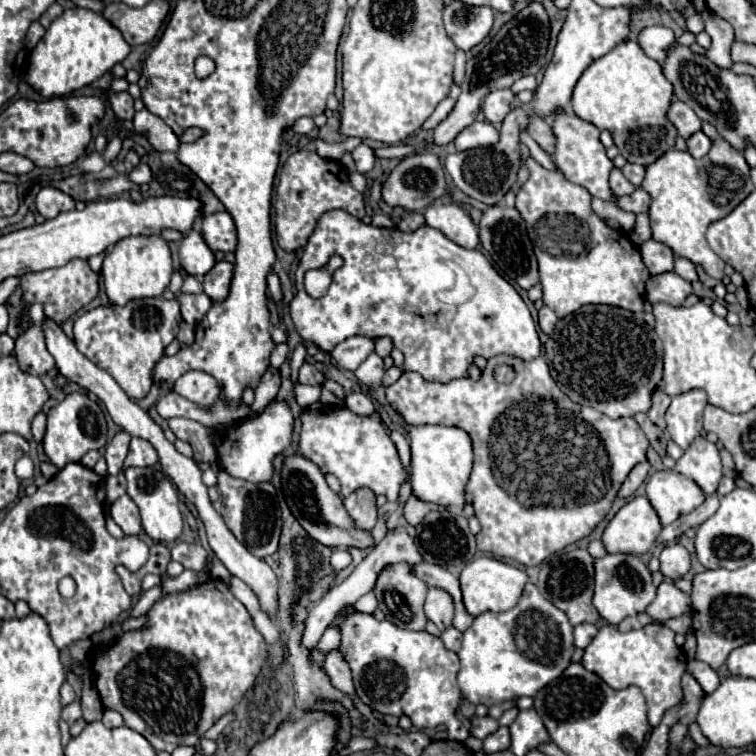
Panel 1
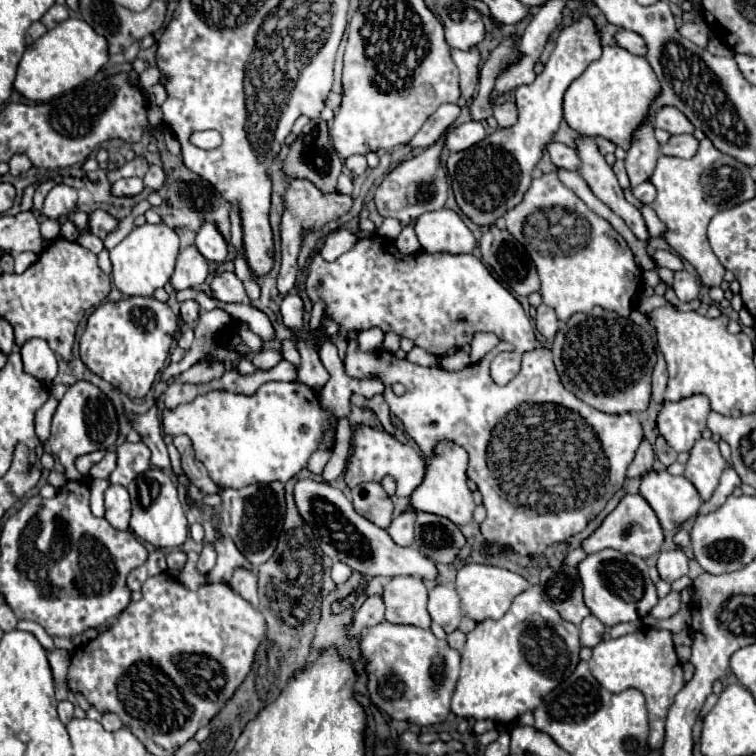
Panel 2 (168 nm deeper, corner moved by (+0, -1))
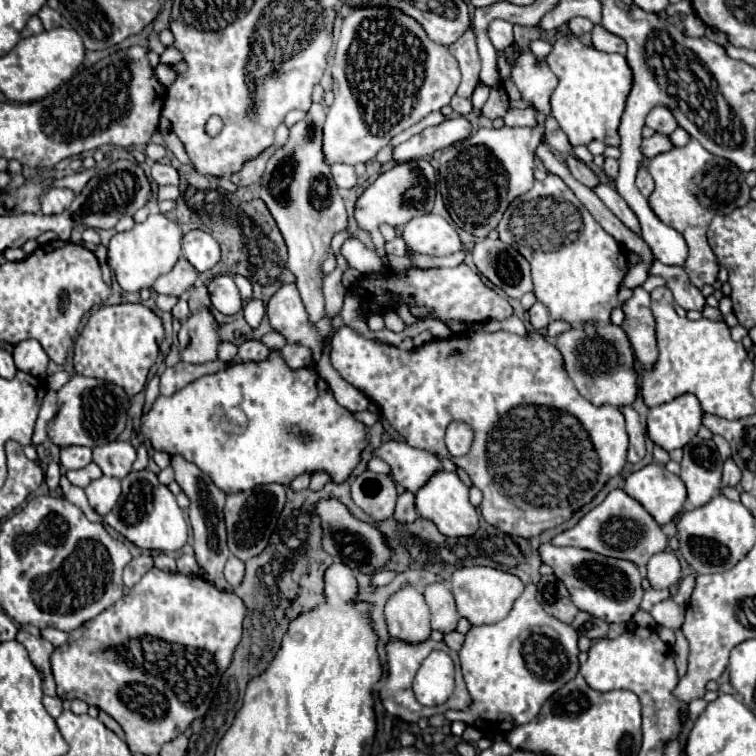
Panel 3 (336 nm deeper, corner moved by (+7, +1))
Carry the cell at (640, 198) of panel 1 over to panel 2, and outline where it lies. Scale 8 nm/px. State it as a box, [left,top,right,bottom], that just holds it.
[633,181,657,203]

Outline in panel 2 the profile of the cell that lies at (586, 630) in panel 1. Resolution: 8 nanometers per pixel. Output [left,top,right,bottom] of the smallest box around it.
[579,615,605,647]

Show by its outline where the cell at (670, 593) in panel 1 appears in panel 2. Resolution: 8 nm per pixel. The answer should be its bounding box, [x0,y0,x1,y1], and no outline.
[651,591,681,619]

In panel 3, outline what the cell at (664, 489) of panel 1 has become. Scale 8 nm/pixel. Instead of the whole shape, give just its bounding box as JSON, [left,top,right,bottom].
[624,463,686,525]

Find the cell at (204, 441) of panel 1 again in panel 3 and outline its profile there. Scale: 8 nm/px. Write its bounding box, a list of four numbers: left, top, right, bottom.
[172,455,228,591]

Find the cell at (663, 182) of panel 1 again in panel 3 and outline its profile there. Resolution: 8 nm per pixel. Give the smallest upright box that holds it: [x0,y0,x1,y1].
[648,139,750,289]

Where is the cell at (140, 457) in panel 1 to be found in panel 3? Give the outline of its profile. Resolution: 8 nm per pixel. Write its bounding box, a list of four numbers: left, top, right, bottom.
[94,441,136,479]

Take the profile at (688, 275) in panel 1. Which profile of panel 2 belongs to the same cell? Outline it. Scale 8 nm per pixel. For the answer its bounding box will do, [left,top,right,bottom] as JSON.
[651,249,683,271]

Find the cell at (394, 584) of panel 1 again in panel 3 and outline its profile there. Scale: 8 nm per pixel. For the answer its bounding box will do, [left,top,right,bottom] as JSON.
[384,585,430,643]

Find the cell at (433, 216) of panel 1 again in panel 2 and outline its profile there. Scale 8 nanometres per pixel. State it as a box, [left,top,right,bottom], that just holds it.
[415,209,477,253]

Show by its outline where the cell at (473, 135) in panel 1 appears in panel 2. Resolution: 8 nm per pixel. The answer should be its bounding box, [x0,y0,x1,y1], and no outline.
[445,121,485,151]

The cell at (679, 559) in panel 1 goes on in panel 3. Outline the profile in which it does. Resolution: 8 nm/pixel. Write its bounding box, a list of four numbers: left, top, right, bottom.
[648,551,680,589]

